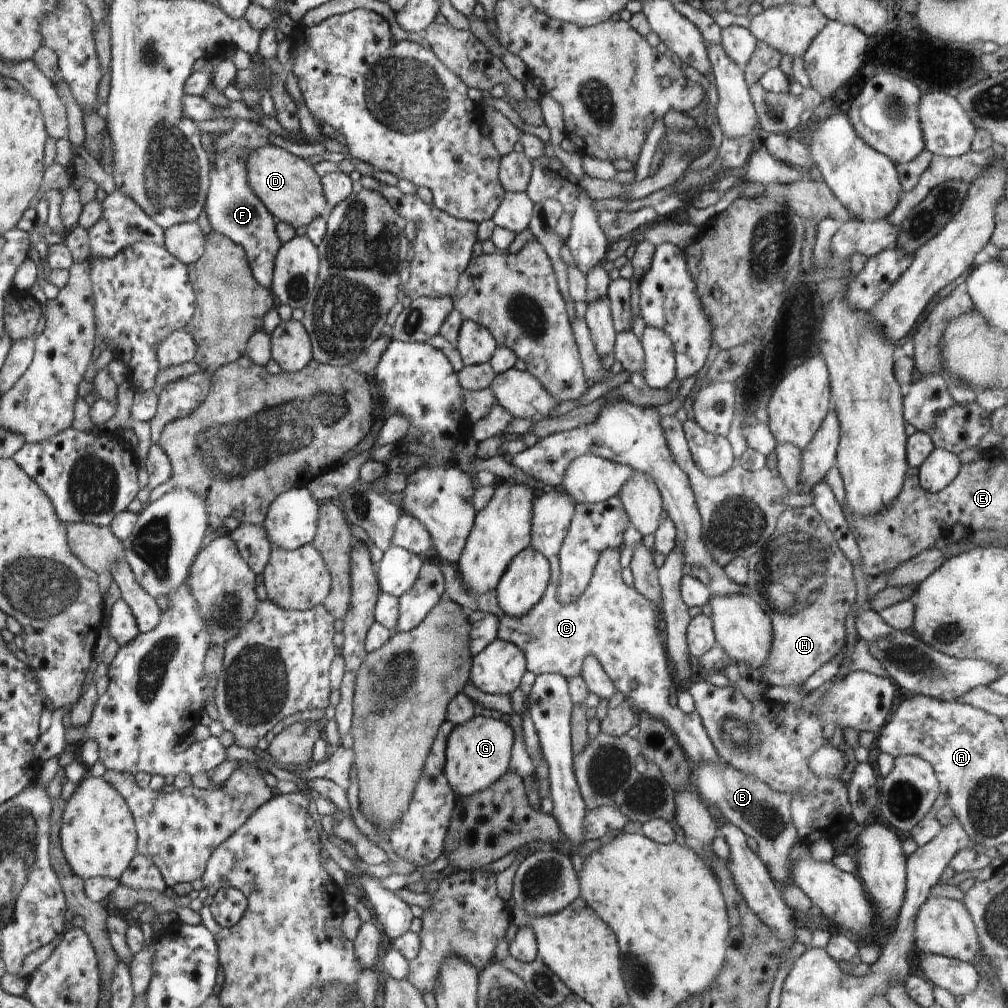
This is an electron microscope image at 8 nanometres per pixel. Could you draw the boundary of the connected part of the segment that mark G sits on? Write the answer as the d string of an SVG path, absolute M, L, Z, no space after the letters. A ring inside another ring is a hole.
M486 712L474 715L468 722L455 726L448 735L445 750L445 775L453 793L458 798L468 797L496 783L508 771L512 742L512 728L498 718L494 720Z

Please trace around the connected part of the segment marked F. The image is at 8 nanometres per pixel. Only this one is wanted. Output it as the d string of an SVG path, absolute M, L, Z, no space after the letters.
M238 142L223 151L216 151L214 161L210 162L209 186L203 210L214 233L226 235L226 238L245 248L252 266L253 277L261 282L263 287L271 289L276 254L282 242L277 234L275 218L249 185L245 165L248 158L247 152L248 149Z

